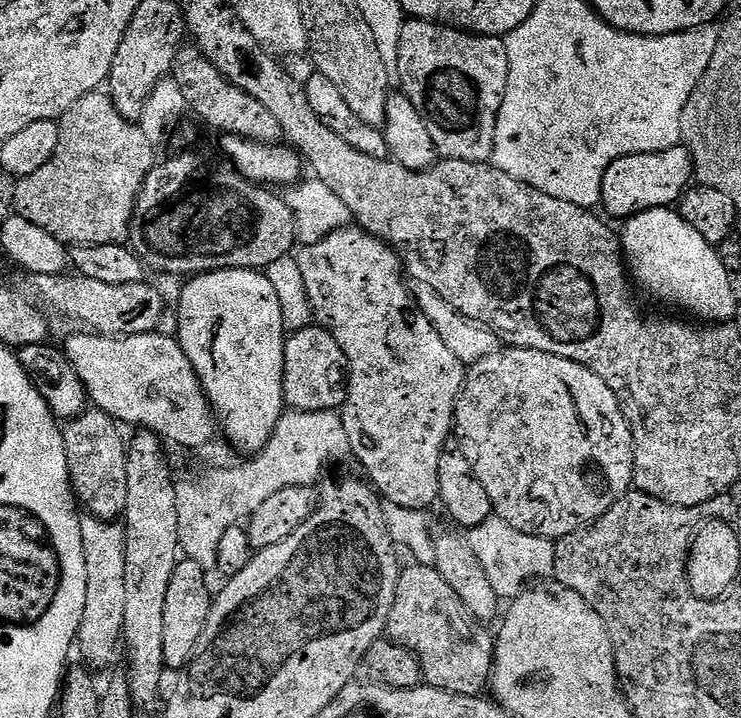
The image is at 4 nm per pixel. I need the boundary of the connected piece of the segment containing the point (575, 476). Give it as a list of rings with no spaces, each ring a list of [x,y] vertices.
[[[504,346],[467,369],[464,377],[464,389],[460,392],[460,401],[456,404],[454,436],[455,439],[460,439],[457,440],[458,446],[462,450],[462,454],[466,454],[466,462],[470,462],[470,470],[474,470],[474,478],[478,478],[478,482],[482,482],[483,488],[486,489],[486,494],[492,503],[493,513],[501,516],[506,522],[510,522],[510,526],[514,526],[514,530],[518,530],[522,534],[541,536],[555,542],[560,537],[602,518],[602,514],[606,514],[606,510],[610,510],[610,506],[614,506],[614,502],[618,502],[633,487],[632,431],[622,414],[614,390],[610,390],[610,386],[606,386],[606,382],[602,382],[602,378],[598,378],[598,374],[594,374],[592,369],[573,360],[539,352],[533,348]]]

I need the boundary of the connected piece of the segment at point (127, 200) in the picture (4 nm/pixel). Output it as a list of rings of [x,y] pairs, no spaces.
[[[97,90],[78,98],[78,102],[74,102],[74,106],[70,106],[70,110],[64,112],[58,123],[60,133],[58,134],[58,150],[54,150],[54,158],[50,158],[50,162],[46,162],[46,166],[41,166],[35,174],[30,174],[26,178],[15,181],[14,186],[16,186],[16,189],[12,192],[12,204],[16,207],[13,208],[15,215],[26,218],[26,222],[34,222],[34,226],[42,226],[42,230],[46,230],[46,234],[58,238],[65,246],[125,243],[129,239],[132,230],[132,215],[134,214],[136,199],[146,182],[146,178],[151,174],[154,165],[157,163],[157,149],[150,141],[146,140],[139,123],[130,121],[122,114],[118,114],[118,106],[114,106],[111,95],[104,90]]]

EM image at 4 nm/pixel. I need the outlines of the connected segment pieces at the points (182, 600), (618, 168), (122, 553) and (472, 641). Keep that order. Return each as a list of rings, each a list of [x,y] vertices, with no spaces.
[[[187,558],[181,559],[174,566],[174,574],[170,578],[170,587],[166,590],[166,610],[164,619],[162,654],[165,669],[183,670],[188,661],[196,653],[198,642],[202,638],[202,630],[206,630],[206,618],[212,609],[213,593],[208,593],[206,569],[198,566],[198,562]]]
[[[683,146],[667,148],[661,152],[651,152],[650,154],[630,154],[629,156],[618,158],[606,170],[606,174],[602,178],[600,204],[610,215],[620,216],[619,218],[637,216],[640,212],[654,210],[655,208],[672,208],[680,197],[684,195],[693,180],[692,156],[687,148]]]
[[[85,515],[81,519],[82,546],[86,554],[86,610],[82,614],[78,652],[81,652],[87,663],[108,664],[116,656],[116,644],[121,643],[124,635],[124,619],[126,618],[126,546],[124,545],[124,529],[119,523],[110,520],[99,520],[96,516]]]
[[[409,563],[401,571],[396,587],[396,601],[390,610],[387,639],[393,640],[404,648],[409,648],[418,658],[420,669],[424,675],[423,683],[430,688],[457,692],[467,696],[479,696],[489,687],[492,679],[492,665],[496,662],[496,642],[493,633],[488,633],[481,621],[475,620],[466,610],[462,598],[454,590],[450,590],[446,578],[430,564]]]

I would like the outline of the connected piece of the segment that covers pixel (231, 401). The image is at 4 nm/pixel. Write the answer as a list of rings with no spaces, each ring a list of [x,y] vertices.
[[[220,268],[216,272],[202,272],[187,281],[188,284],[180,292],[180,333],[178,339],[186,358],[191,362],[202,390],[212,405],[212,415],[215,416],[219,431],[240,452],[255,454],[261,452],[270,442],[278,422],[284,417],[286,405],[284,402],[284,341],[286,329],[282,322],[282,306],[278,306],[278,294],[274,294],[274,286],[270,286],[267,275],[263,271],[250,268]]]

